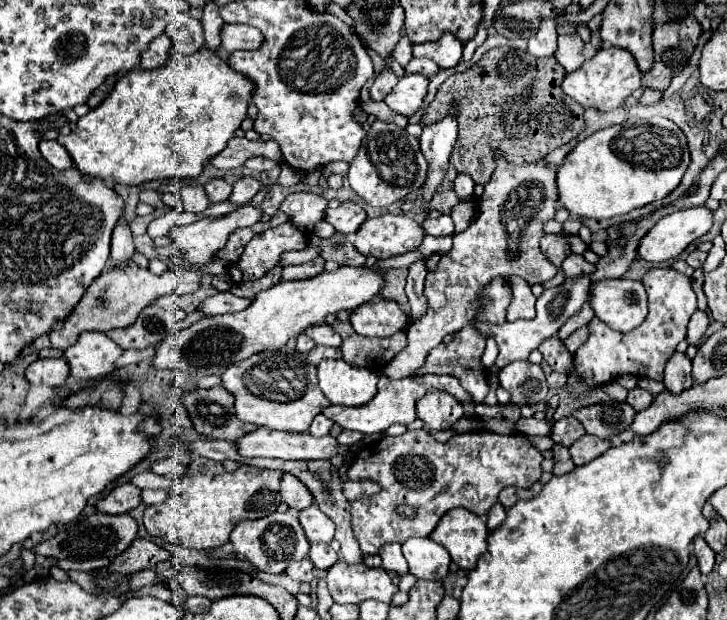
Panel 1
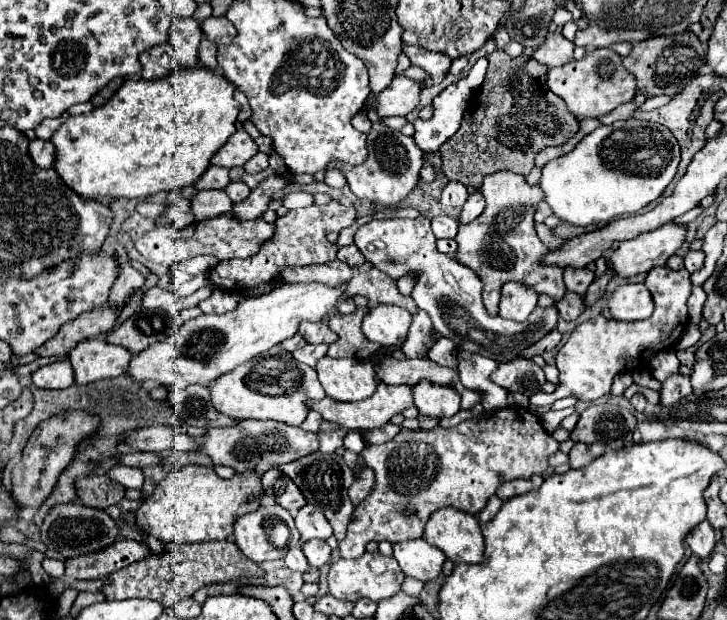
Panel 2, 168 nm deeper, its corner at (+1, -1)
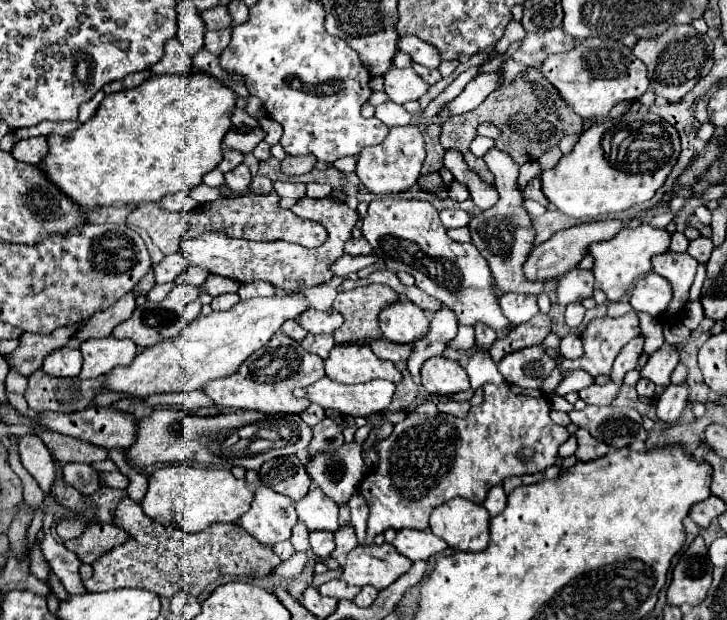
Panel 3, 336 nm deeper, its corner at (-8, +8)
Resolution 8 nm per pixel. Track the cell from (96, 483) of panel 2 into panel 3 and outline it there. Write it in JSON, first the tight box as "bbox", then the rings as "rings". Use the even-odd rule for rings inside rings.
{"bbox":[63,464,101,494],"rings":[[[65,464],[63,480],[77,488],[81,494],[93,494],[101,488],[97,472],[89,464]]]}

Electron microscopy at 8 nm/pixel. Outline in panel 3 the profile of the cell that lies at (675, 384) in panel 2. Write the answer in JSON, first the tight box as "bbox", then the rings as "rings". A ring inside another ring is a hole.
{"bbox":[655,384,687,430],"rings":[[[669,384],[665,392],[657,398],[655,414],[663,424],[663,430],[677,424],[683,408],[687,406],[687,386],[685,384]]]}

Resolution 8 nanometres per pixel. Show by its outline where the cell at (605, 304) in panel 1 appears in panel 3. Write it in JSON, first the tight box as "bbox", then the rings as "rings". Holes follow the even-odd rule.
{"bbox":[629,272,673,318],"rings":[[[649,272],[645,278],[641,278],[635,284],[629,302],[631,302],[633,310],[647,312],[647,314],[657,318],[667,310],[671,296],[673,296],[671,284],[663,276]]]}

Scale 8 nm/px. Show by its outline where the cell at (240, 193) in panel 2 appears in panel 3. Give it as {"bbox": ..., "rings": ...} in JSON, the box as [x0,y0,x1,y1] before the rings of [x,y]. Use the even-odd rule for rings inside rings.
{"bbox":[225,164,251,194],"rings":[[[239,164],[239,168],[233,168],[231,172],[225,172],[225,186],[233,194],[247,194],[251,184],[251,172],[245,164]]]}

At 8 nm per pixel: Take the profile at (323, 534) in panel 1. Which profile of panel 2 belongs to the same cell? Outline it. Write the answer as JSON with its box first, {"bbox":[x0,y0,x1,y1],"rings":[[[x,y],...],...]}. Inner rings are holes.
{"bbox":[294,503,332,543],"rings":[[[310,503],[304,505],[300,511],[296,511],[294,521],[302,535],[302,543],[310,539],[328,539],[332,535],[330,523],[326,521],[324,513],[316,505],[310,505]]]}

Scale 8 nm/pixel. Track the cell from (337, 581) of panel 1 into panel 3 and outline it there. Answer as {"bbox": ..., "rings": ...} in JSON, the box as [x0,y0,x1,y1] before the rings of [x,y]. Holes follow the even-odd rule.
{"bbox":[343,544,411,590],"rings":[[[391,544],[357,546],[345,558],[343,580],[353,586],[373,586],[377,590],[387,588],[399,576],[411,568],[411,560],[399,554]]]}

